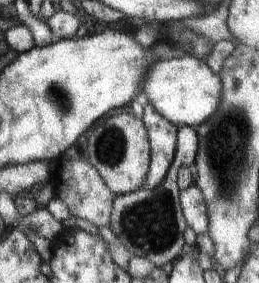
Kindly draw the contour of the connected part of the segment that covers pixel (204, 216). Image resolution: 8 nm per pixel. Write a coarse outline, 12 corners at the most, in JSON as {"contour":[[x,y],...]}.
{"contour":[[198,185],[179,192],[188,227],[208,232],[206,200]]}

